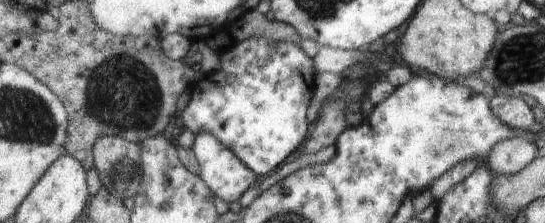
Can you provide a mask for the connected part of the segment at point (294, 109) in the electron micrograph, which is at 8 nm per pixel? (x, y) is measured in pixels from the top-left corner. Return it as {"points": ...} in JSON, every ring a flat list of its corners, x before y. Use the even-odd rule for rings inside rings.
{"points":[[253,37,233,42,232,46,222,54,221,66,214,73,205,75,191,90,191,100,181,117,185,126,194,134,207,131,217,137,257,176,265,178,271,170,275,170,289,154,299,150,299,144,307,136,307,106,313,96,313,62,305,56,301,46,295,43,270,41,263,37]]}

